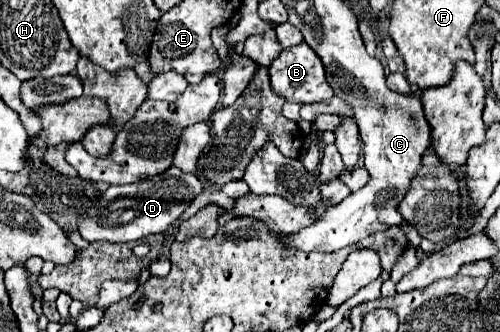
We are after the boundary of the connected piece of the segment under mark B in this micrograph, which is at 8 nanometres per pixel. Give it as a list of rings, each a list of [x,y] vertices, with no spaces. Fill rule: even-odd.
[[[303,41],[295,47],[283,49],[281,55],[271,63],[269,67],[269,77],[275,93],[285,97],[287,101],[301,101],[301,103],[313,103],[313,101],[323,101],[333,97],[333,89],[325,79],[325,67],[319,55]]]

